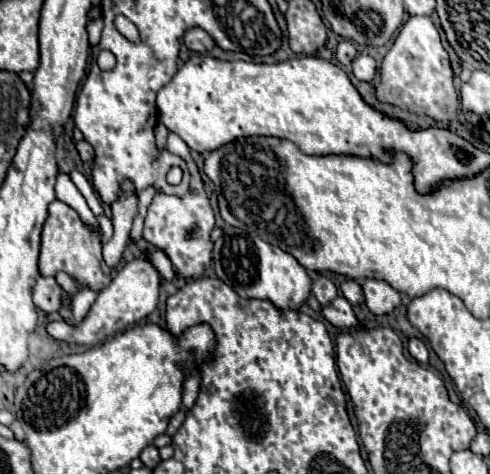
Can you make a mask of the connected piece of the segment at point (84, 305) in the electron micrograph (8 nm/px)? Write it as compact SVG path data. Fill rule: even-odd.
M79 287L79 293L73 295L71 307L73 307L73 315L75 315L77 323L87 315L87 311L89 311L91 303L95 301L95 297L97 297L97 291L91 291L87 287Z

